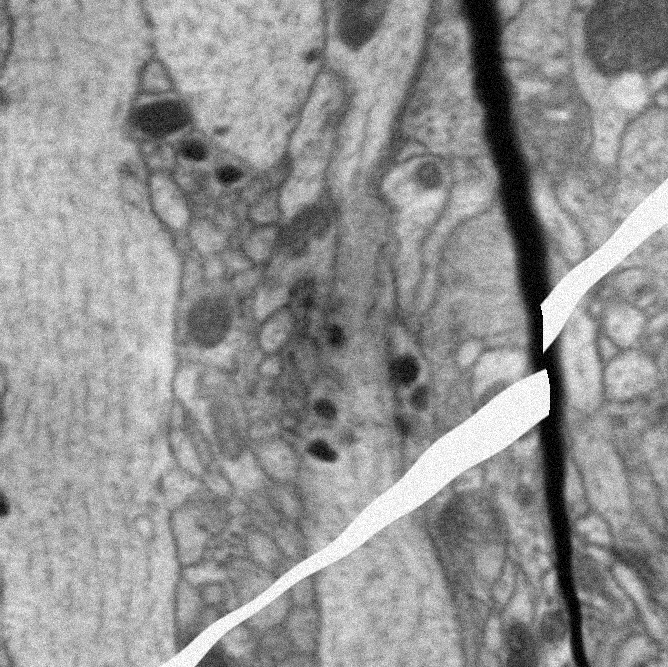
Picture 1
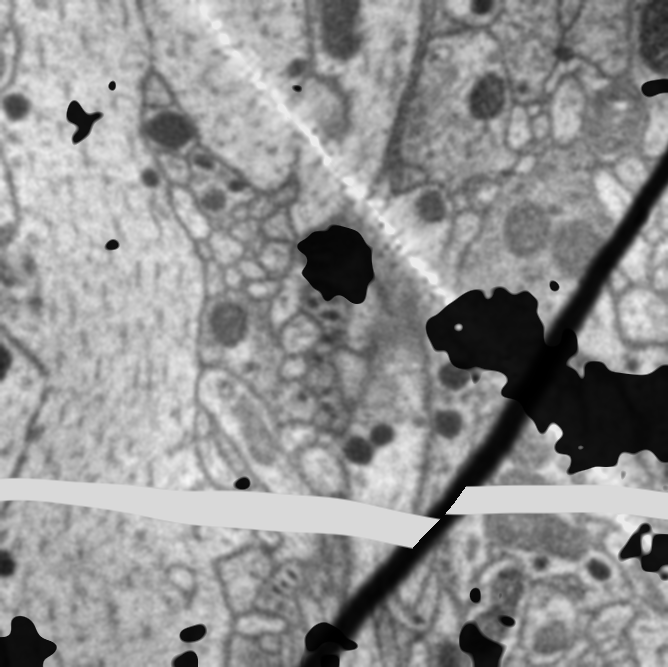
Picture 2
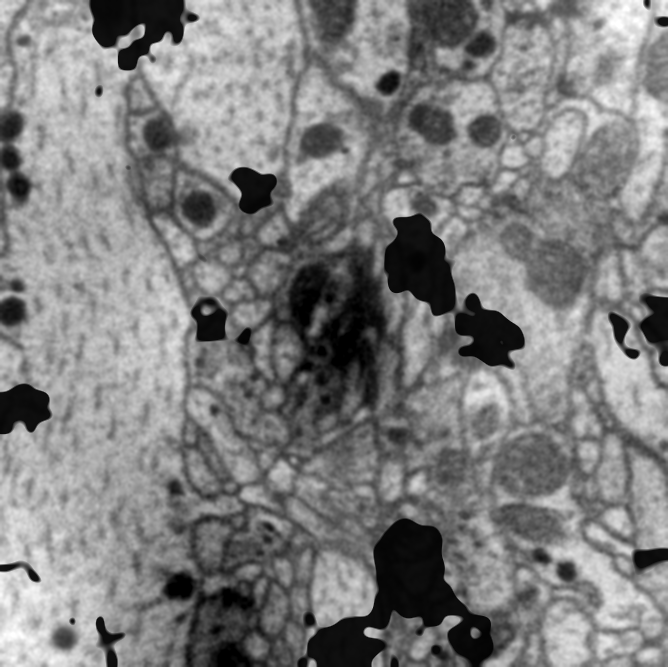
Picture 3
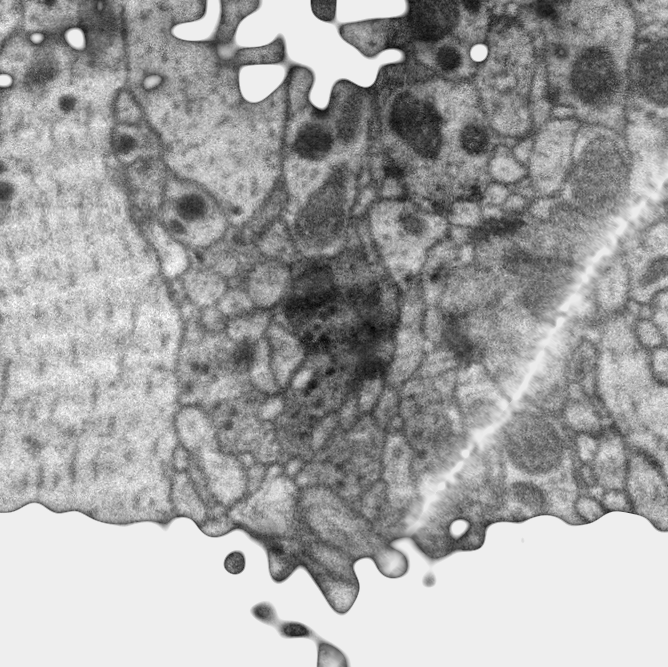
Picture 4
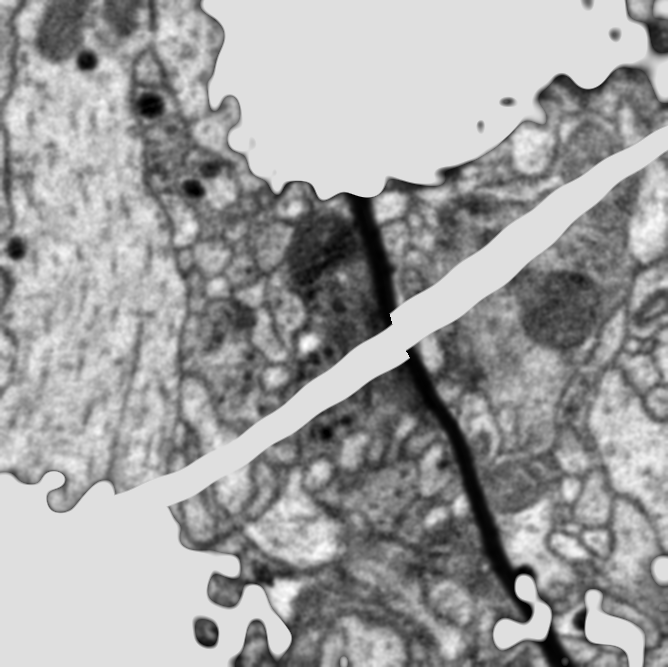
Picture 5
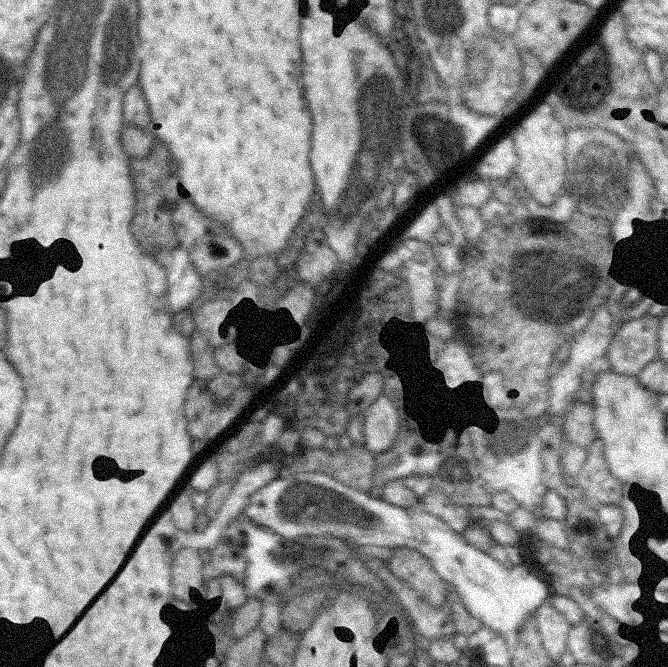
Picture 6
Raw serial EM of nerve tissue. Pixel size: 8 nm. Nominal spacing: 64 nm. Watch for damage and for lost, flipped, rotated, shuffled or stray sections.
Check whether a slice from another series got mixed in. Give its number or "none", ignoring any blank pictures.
none

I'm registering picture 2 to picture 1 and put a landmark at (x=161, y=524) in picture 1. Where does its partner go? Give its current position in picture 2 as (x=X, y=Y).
(x=204, y=571)

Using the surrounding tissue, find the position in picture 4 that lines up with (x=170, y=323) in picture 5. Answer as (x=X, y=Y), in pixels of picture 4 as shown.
(x=163, y=357)

